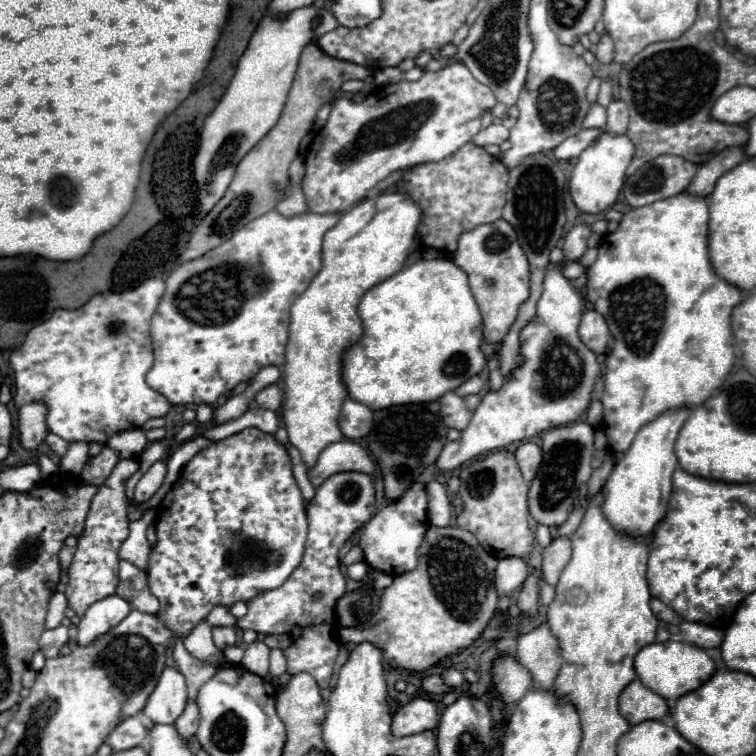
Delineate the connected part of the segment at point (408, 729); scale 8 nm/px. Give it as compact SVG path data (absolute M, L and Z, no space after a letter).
M414 698L406 706L402 706L392 718L392 734L396 736L412 736L426 730L434 730L438 726L438 710L432 700Z

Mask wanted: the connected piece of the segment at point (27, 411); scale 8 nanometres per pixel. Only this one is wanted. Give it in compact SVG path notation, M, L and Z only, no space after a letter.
M42 402L24 404L18 410L18 432L20 432L20 444L24 448L34 450L44 442L48 434L46 416L48 416L48 408Z

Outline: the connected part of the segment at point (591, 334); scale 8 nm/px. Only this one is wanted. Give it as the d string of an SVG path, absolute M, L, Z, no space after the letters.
M586 310L582 314L582 322L578 326L580 340L596 354L604 354L610 338L608 324L604 322L604 316L598 314L596 310Z

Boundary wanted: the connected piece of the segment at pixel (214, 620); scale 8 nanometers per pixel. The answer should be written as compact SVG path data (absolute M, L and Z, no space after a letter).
M216 606L216 608L208 614L206 622L208 622L212 628L216 628L216 626L236 626L236 618L234 618L234 616L230 614L230 610L224 608L224 606Z

